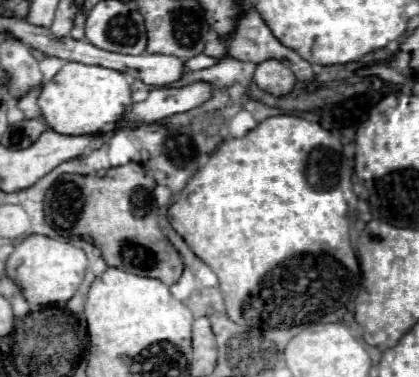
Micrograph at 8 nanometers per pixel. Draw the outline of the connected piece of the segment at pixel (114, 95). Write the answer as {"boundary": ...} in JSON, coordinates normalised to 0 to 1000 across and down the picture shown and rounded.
{"boundary":[[[158,167],[119,215],[100,225],[91,279],[119,342],[148,358],[215,358],[277,326],[315,279],[315,236],[296,194],[239,172]]]}

